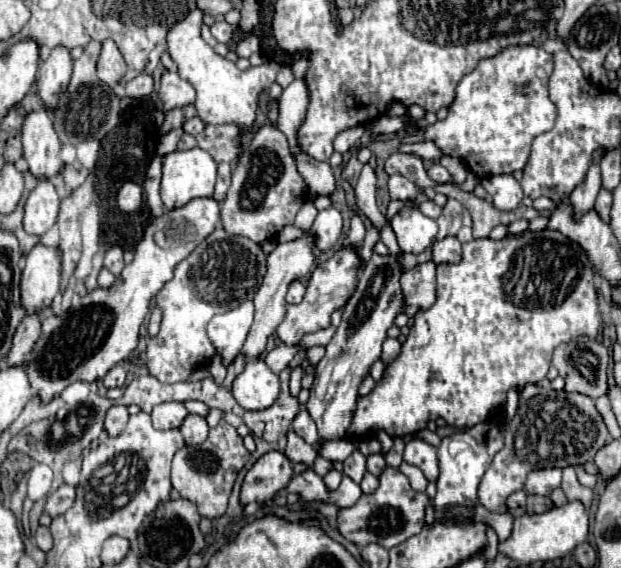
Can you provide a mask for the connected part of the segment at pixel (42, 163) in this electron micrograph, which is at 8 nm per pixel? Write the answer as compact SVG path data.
M46 109L32 111L22 127L24 159L30 165L30 173L36 179L54 179L62 171L58 159L60 139L52 127L52 115Z

